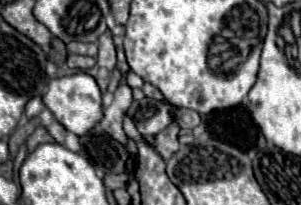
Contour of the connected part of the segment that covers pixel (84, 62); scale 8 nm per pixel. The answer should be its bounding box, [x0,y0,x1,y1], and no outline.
[66,55,96,71]

